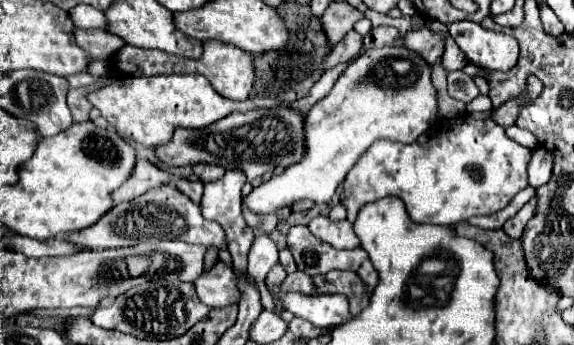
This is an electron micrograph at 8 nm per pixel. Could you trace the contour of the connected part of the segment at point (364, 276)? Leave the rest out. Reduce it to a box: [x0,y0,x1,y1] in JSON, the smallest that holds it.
[358,259,376,293]

